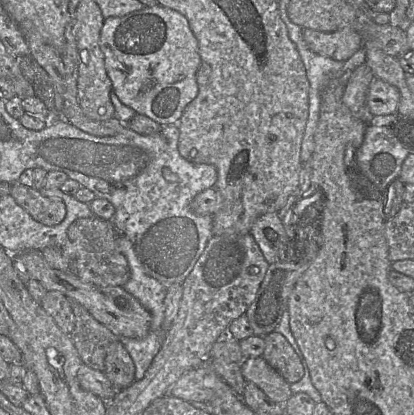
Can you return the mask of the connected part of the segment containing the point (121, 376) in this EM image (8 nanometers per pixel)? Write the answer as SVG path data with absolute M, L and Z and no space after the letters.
M122 340L113 342L107 348L104 373L119 391L135 381L135 365Z

